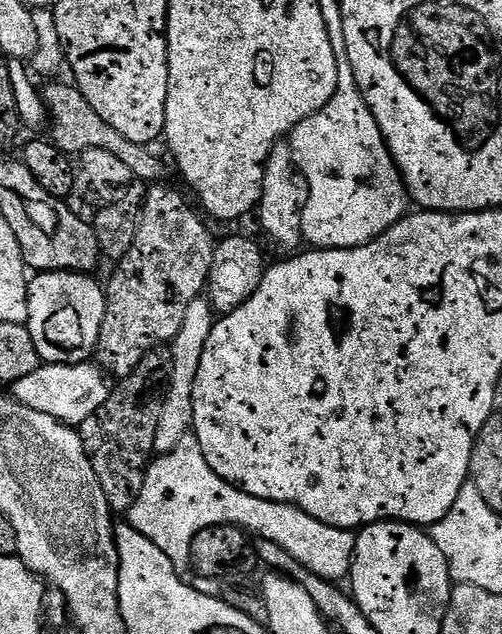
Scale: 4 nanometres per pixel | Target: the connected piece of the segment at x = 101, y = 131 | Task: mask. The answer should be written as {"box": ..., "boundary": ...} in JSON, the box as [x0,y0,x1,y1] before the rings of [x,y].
{"box":[43,83,165,181],"boundary":[[[72,83],[53,84],[46,91],[44,89],[43,97],[48,123],[53,123],[51,139],[60,152],[80,154],[87,150],[105,150],[107,154],[115,154],[115,158],[119,158],[119,162],[124,162],[138,181],[164,181],[161,179],[165,176],[165,164],[155,153],[149,152],[153,150],[144,144],[131,142],[131,138],[123,138],[123,134],[119,134],[119,130],[115,130],[115,126],[103,122],[103,118],[99,118],[99,114],[95,114],[91,102],[87,102],[87,98],[83,98],[81,91]]]}

